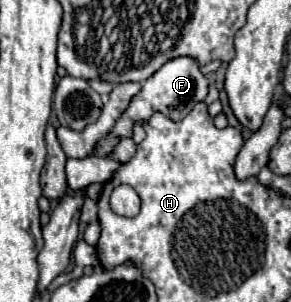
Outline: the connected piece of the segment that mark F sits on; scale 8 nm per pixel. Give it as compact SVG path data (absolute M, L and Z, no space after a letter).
M191 57L169 59L159 71L155 71L155 75L151 75L151 77L143 83L141 91L131 99L129 107L127 107L127 109L121 113L121 117L115 121L113 129L111 129L107 135L103 135L103 137L95 143L91 155L93 155L93 157L111 157L111 153L113 153L113 149L115 149L115 143L119 143L119 139L133 137L133 127L135 127L135 123L145 125L147 119L151 119L153 113L163 113L163 115L165 115L167 119L171 119L171 121L181 121L183 117L187 117L187 115L193 111L195 103L205 101L207 93L209 93L209 79L207 79L207 75L201 73L201 65L195 63L195 59L191 59Z

